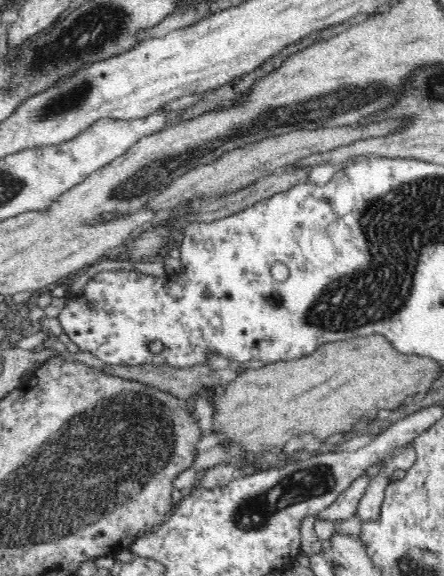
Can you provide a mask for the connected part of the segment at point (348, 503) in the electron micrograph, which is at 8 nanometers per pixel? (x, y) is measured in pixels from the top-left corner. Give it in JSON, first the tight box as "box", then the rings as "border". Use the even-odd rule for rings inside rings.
{"box":[315,474,371,523],"border":[[[361,474],[355,481],[351,482],[349,487],[345,488],[343,493],[337,495],[337,499],[327,509],[316,514],[315,521],[320,518],[336,523],[340,519],[344,521],[353,517],[359,501],[361,501],[361,495],[369,487],[369,483],[371,483],[371,476]]]}

